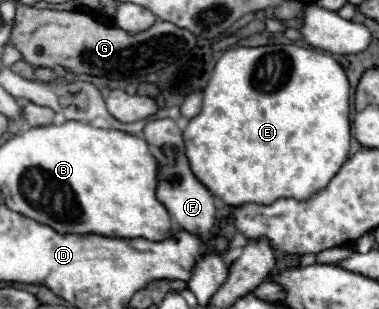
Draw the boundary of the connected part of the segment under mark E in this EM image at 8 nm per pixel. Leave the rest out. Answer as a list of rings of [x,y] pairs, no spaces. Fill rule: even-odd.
[[[271,44],[271,46],[259,46],[259,48],[233,48],[223,52],[223,56],[217,60],[213,78],[205,88],[203,94],[203,108],[197,116],[189,120],[189,126],[183,132],[185,138],[185,154],[189,158],[191,170],[195,178],[219,200],[223,200],[227,206],[243,206],[243,204],[273,204],[279,198],[295,198],[295,200],[307,200],[311,192],[319,192],[319,188],[325,188],[329,180],[339,172],[343,162],[347,160],[349,142],[351,142],[351,124],[349,124],[349,80],[339,66],[339,62],[333,60],[331,54],[319,52],[315,48],[303,48],[299,44]]]

